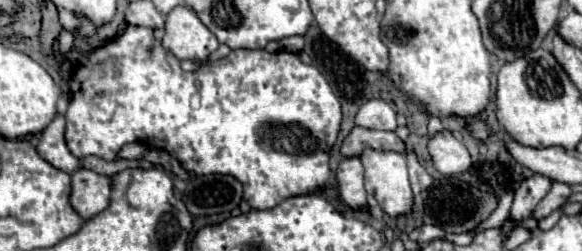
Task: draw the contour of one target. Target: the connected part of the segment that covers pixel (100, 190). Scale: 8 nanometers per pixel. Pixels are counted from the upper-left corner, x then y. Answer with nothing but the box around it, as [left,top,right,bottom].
[71,168,111,218]

